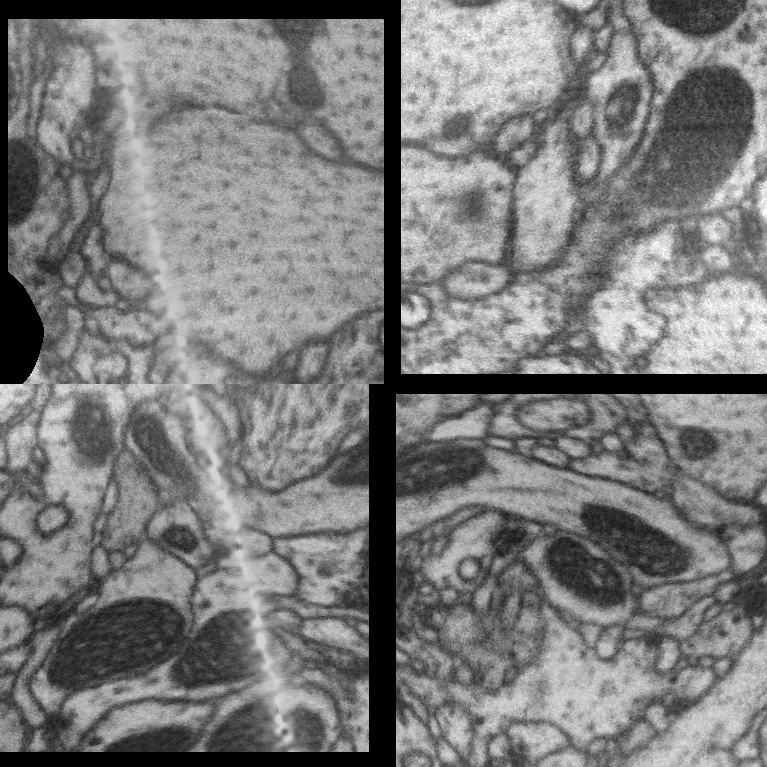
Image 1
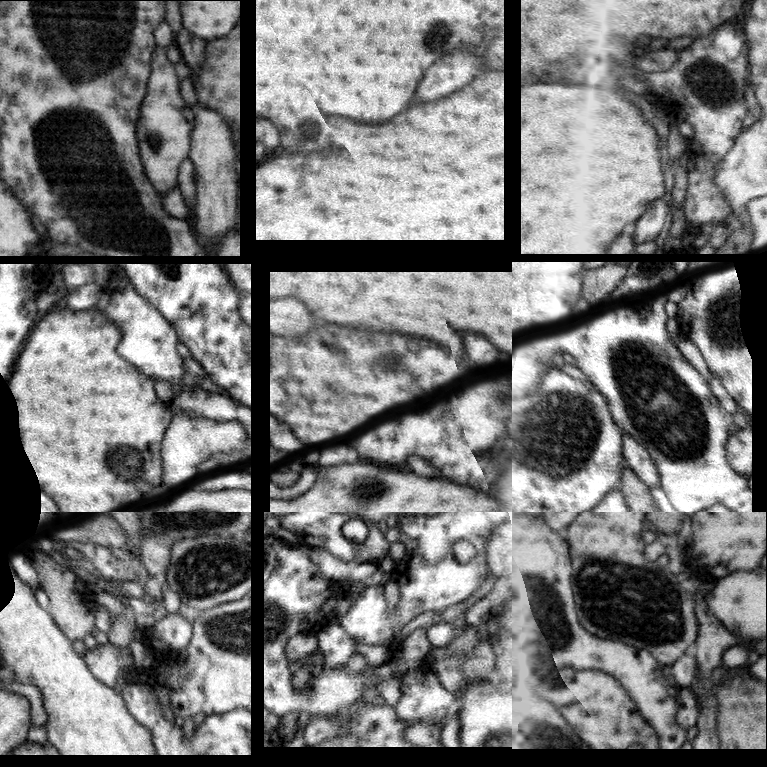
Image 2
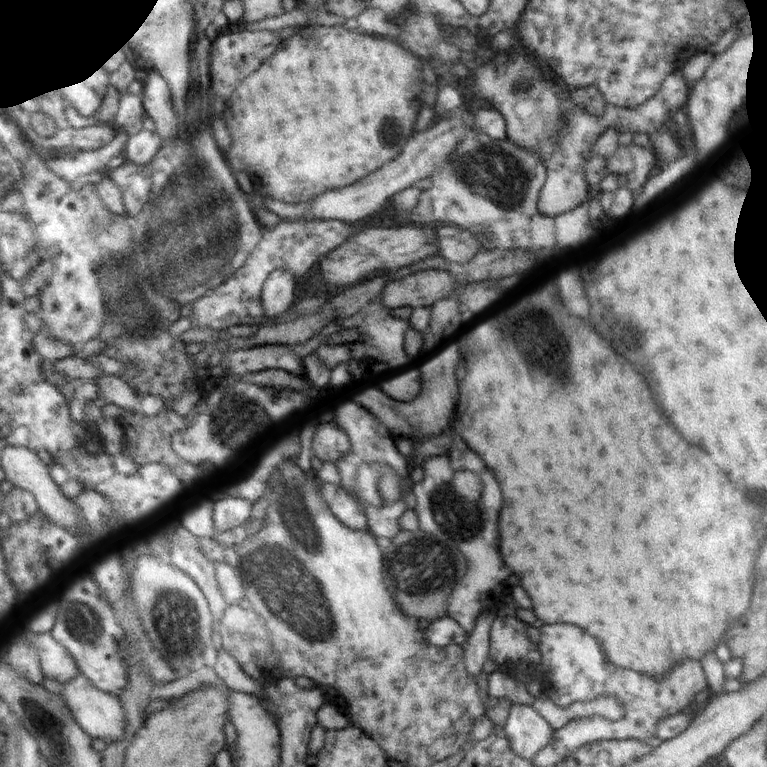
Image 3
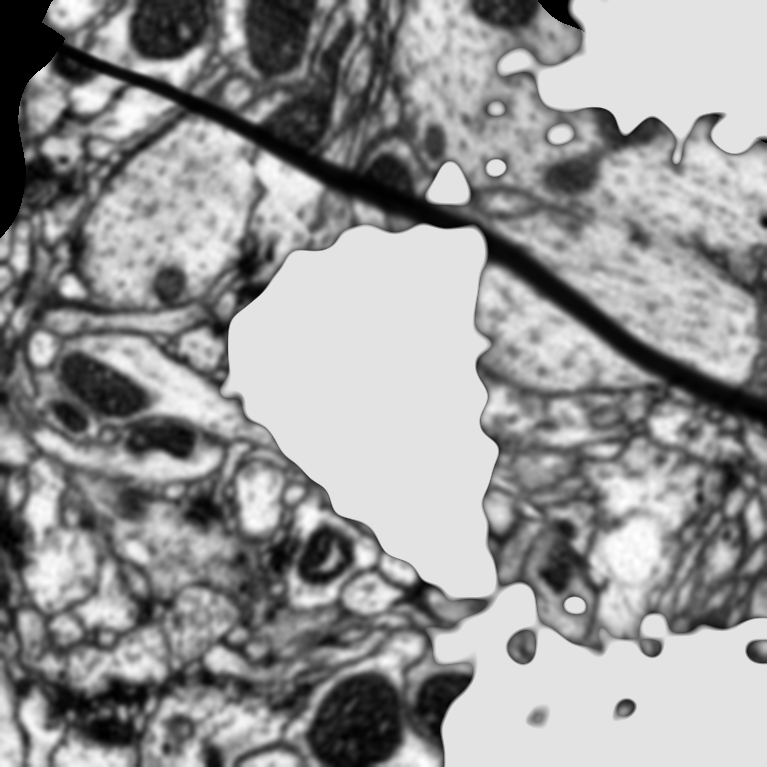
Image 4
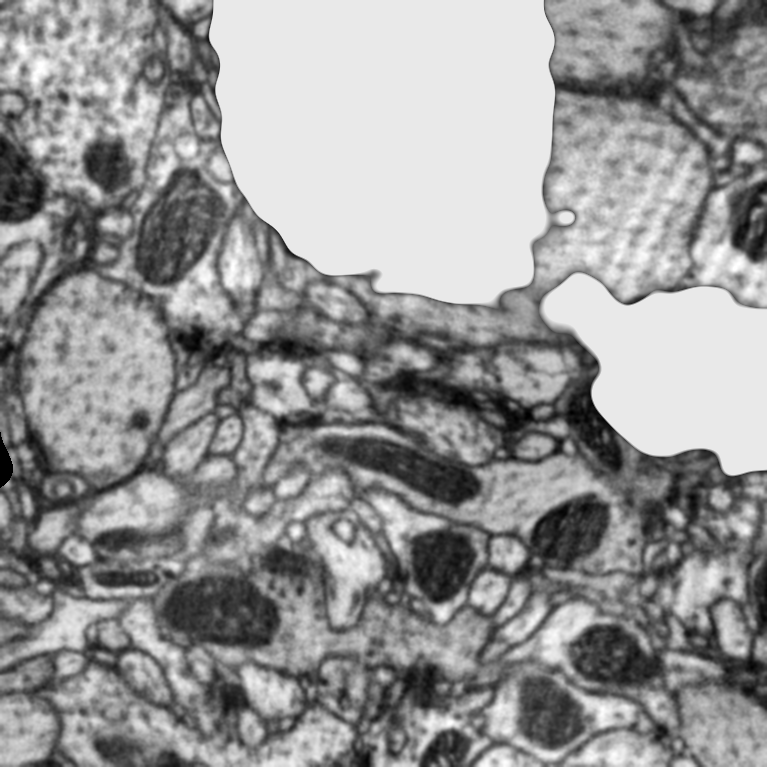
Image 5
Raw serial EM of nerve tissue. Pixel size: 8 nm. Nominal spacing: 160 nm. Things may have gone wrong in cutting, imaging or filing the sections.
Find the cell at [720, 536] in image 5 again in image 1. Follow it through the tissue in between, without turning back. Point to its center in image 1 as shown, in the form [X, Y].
[87, 424]

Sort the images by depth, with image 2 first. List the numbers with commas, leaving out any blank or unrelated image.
2, 1, 4, 5, 3

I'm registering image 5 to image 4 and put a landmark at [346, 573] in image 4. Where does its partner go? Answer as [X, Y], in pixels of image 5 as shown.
[461, 575]

